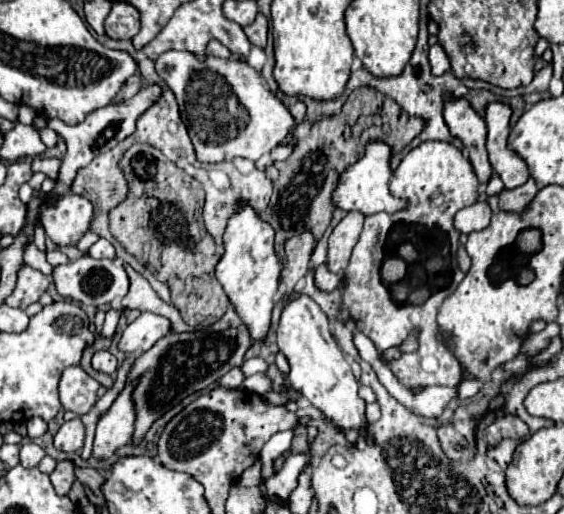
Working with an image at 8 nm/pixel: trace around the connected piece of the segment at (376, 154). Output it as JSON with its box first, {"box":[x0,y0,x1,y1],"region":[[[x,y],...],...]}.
{"box":[334,141,406,215],"region":[[[372,141],[366,147],[366,153],[360,161],[356,161],[352,167],[346,169],[346,173],[340,179],[338,189],[334,191],[334,205],[344,209],[344,211],[360,211],[364,215],[372,215],[378,211],[386,211],[386,213],[396,213],[402,207],[406,207],[404,199],[394,199],[388,191],[388,181],[392,177],[390,171],[390,157],[392,151],[386,143],[382,141]]]}

